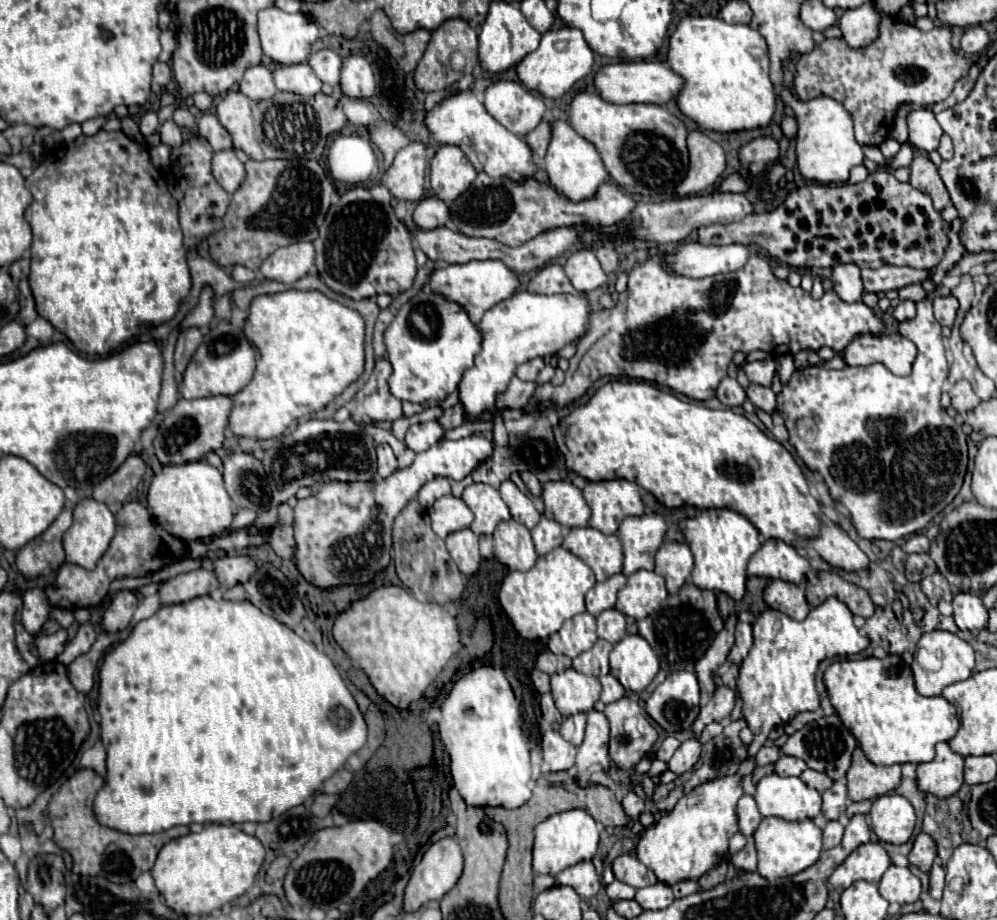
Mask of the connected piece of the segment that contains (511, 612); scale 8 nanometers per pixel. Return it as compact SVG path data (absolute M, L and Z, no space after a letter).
M554 548L546 556L540 556L536 566L528 572L510 572L500 588L498 600L512 620L518 634L526 640L544 640L547 648L556 655L566 655L572 652L572 618L582 614L584 596L596 584L594 572L570 550Z

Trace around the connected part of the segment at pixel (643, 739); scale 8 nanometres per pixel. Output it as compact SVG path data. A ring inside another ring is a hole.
M620 698L604 710L610 722L610 756L622 770L634 768L658 738L658 732L648 722L646 712L638 702Z

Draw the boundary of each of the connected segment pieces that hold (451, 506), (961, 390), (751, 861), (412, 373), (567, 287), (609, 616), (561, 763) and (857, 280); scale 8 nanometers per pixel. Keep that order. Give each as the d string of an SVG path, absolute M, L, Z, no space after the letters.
M452 494L436 500L436 504L430 508L428 514L430 514L430 520L432 520L432 530L440 538L446 538L448 534L458 532L462 528L468 528L474 520L474 514L464 504L464 500L452 496Z
M960 380L952 386L950 390L950 398L952 398L952 406L964 414L968 410L972 410L976 404L980 404L980 398L976 396L976 392L972 390L972 384L968 380Z
M748 838L746 846L734 858L730 858L730 862L738 870L742 870L742 872L754 872L756 870L756 848L754 848L754 840Z
M424 286L422 292L400 308L384 332L384 342L394 368L388 378L390 394L398 400L430 406L442 402L458 388L462 372L472 366L474 356L482 348L482 332L460 304Z
M548 264L544 266L528 284L528 290L534 294L574 294L578 296L580 292L572 286L568 280L564 268L560 264Z
M604 610L598 618L598 638L608 640L610 644L620 642L626 636L626 616L618 610Z
M548 730L542 736L542 756L552 772L562 772L574 766L576 746L568 744L558 732Z
M838 264L838 266L834 266L830 278L834 282L834 292L844 302L862 300L864 282L862 282L862 276L860 276L860 268L856 264Z

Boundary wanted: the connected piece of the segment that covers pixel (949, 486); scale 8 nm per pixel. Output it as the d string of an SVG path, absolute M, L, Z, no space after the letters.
M926 298L916 302L916 310L916 318L900 324L900 334L912 338L918 348L910 376L894 376L882 364L858 368L846 366L842 370L808 366L796 370L778 394L778 412L786 420L790 444L796 448L796 454L812 472L818 472L824 478L830 496L848 508L858 536L868 540L898 540L922 530L960 492L968 466L966 436L954 418L950 418L940 406L942 384L950 370L944 354L940 324L932 314L932 300Z

